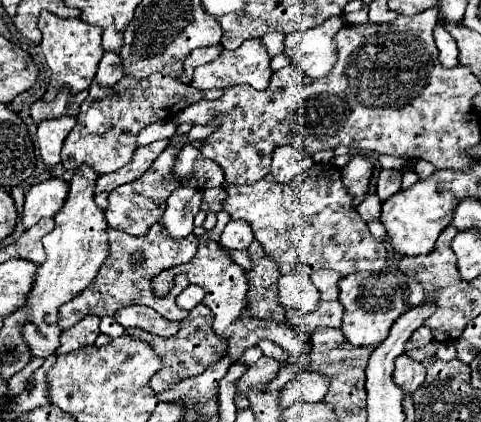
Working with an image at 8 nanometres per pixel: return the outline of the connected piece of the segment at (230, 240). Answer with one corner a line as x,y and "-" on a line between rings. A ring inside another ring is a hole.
230,221
220,237
220,245
224,249
248,249
252,241
254,235
250,225
246,225
246,221

